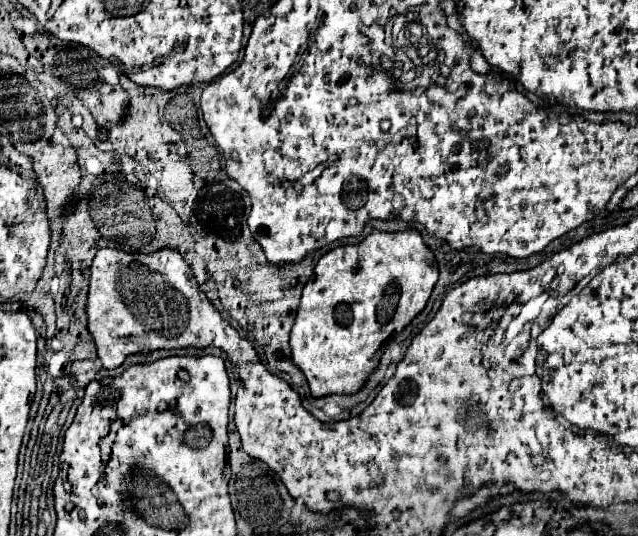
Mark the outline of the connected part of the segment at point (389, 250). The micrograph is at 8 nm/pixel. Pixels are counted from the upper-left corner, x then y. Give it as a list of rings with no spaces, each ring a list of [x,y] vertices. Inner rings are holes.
[[[409,228],[409,230],[401,230],[401,232],[379,232],[379,230],[373,230],[365,240],[361,240],[359,244],[347,244],[347,246],[337,246],[333,250],[329,250],[327,254],[323,254],[313,270],[313,276],[311,282],[303,288],[303,296],[301,296],[301,304],[299,304],[299,310],[297,310],[297,316],[295,316],[295,322],[293,322],[293,328],[291,328],[291,360],[295,366],[301,368],[301,372],[305,374],[307,378],[307,384],[309,384],[309,390],[313,396],[327,396],[327,394],[351,394],[351,392],[357,392],[365,378],[369,376],[369,372],[377,366],[379,358],[381,358],[381,352],[383,352],[383,344],[395,334],[395,332],[401,332],[427,304],[429,296],[431,296],[431,290],[439,278],[439,270],[437,270],[437,260],[433,256],[433,252],[427,248],[427,244],[423,242],[421,234],[415,230],[415,228]]]

